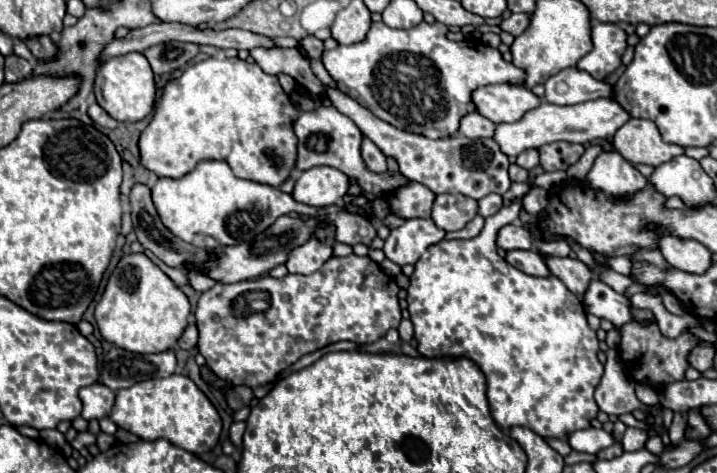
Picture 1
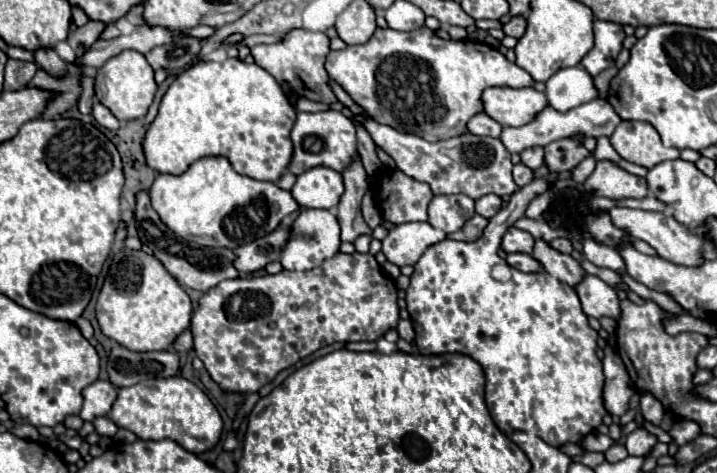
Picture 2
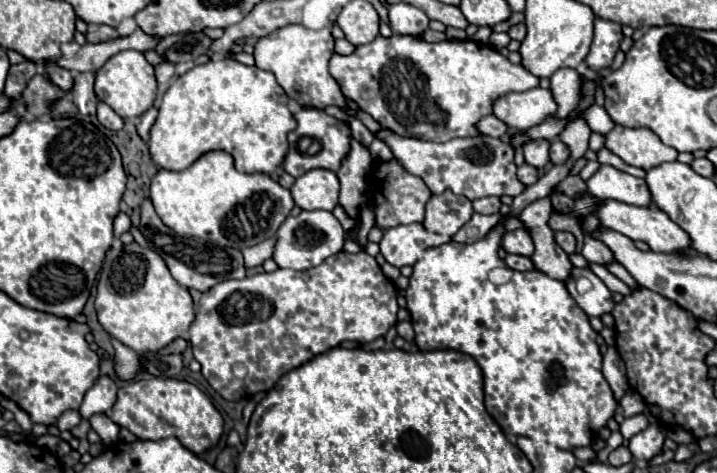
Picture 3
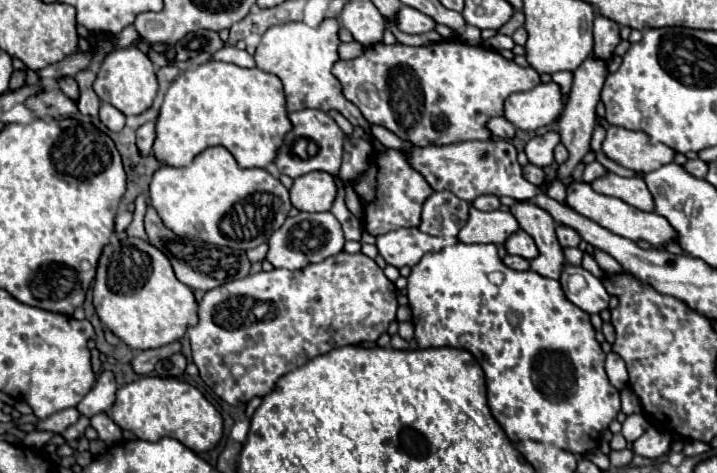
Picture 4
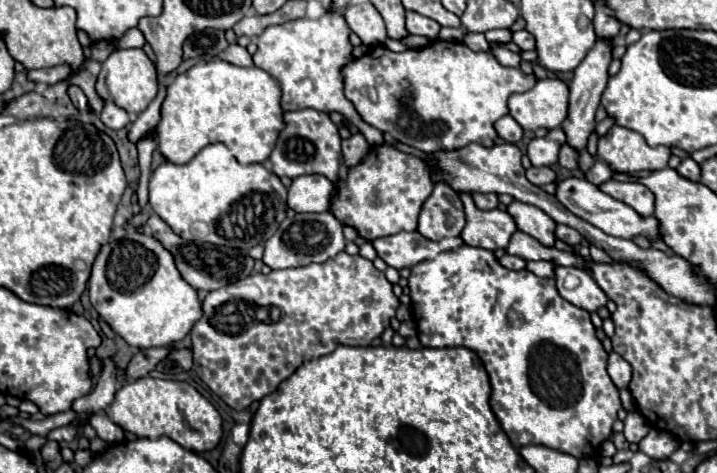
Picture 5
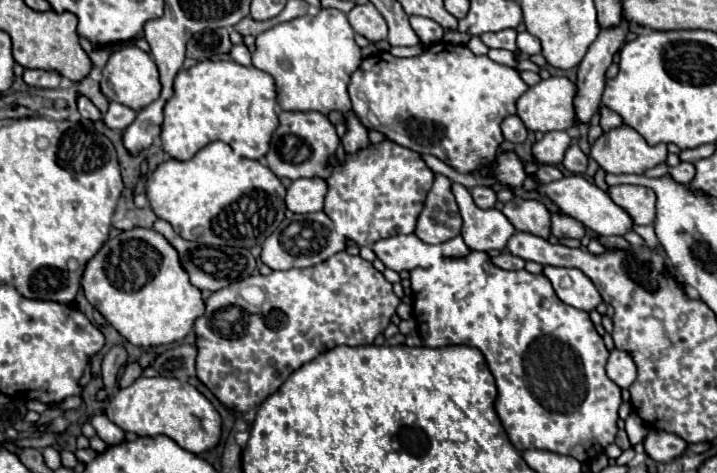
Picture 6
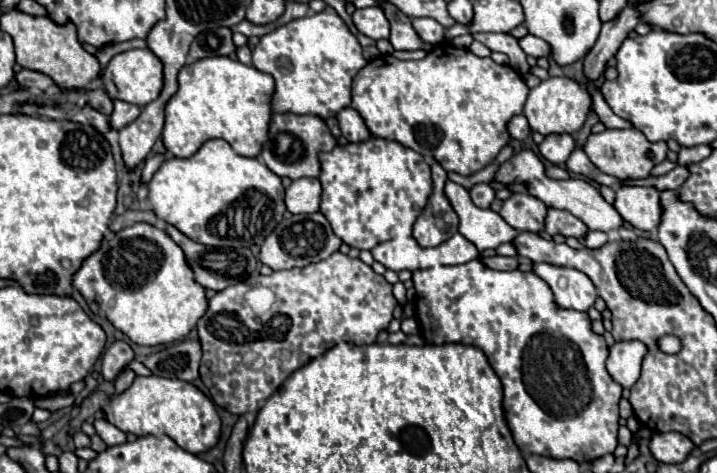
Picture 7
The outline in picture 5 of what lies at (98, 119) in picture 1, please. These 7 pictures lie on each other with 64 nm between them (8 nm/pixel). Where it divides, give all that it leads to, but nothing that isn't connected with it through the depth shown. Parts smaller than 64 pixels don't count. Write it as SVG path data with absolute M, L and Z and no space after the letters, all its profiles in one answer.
M106 102L100 118L102 118L102 122L104 122L108 128L112 128L112 130L126 128L128 122L130 122L130 114L124 112L120 106L116 106L114 102Z

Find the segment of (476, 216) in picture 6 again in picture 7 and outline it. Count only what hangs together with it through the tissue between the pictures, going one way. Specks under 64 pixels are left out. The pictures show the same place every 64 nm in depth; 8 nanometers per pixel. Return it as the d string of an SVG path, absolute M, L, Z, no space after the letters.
M446 180L444 194L448 196L452 208L460 218L458 232L464 238L468 238L480 252L486 248L498 248L500 244L516 238L518 232L512 226L508 226L498 212L474 206L470 194L460 184Z

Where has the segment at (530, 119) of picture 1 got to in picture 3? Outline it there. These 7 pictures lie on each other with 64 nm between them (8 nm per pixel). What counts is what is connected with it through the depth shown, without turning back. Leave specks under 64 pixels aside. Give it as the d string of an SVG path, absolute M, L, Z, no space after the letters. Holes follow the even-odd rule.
M592 104L588 110L584 110L584 118L586 118L588 126L592 128L592 132L608 134L614 128L614 122L606 114L606 110L602 106L596 106L596 104ZM548 118L548 120L546 120L546 122L542 122L540 126L534 126L534 128L526 130L524 134L514 136L512 146L516 148L516 146L520 146L520 144L524 144L524 142L528 142L528 140L538 140L538 138L544 138L544 140L554 140L554 138L562 132L564 124L566 124L566 120Z

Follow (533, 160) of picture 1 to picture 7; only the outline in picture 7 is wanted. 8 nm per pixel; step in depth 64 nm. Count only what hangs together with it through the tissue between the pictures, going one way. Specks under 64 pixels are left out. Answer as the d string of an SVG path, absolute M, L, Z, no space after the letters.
M550 134L538 148L544 160L556 166L564 166L568 156L576 150L576 140L570 134Z

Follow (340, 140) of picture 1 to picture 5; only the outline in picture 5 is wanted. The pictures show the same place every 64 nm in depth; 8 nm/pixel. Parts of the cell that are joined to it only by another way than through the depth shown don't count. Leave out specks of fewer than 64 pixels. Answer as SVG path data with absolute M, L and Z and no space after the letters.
M298 110L284 114L284 128L280 130L278 142L270 154L272 172L276 176L298 178L304 174L320 174L338 180L340 168L340 134L338 126L324 112Z

